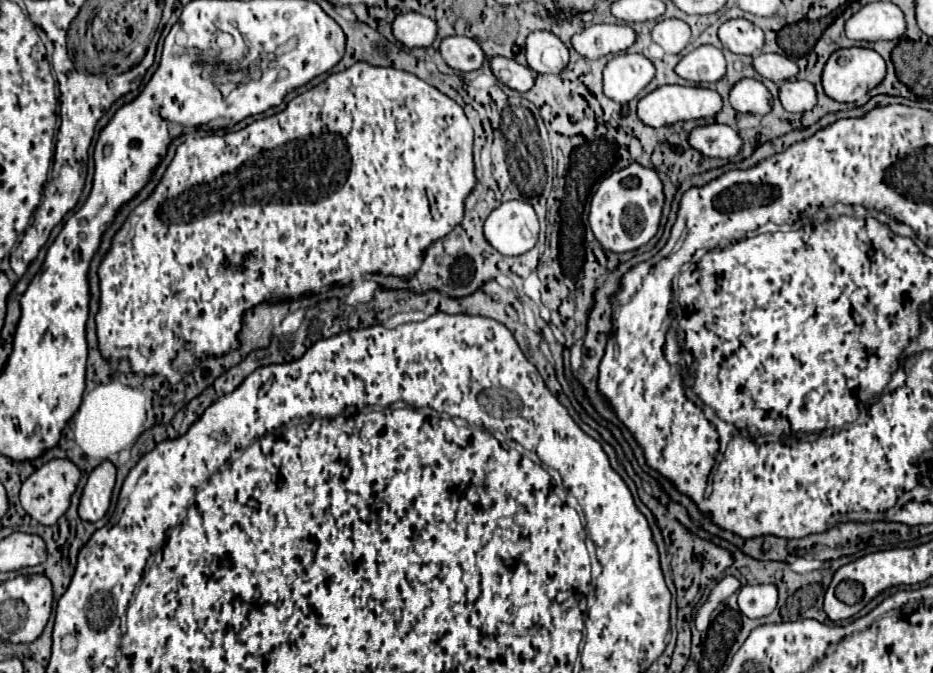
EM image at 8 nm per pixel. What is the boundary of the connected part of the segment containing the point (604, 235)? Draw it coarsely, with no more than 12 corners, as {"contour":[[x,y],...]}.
{"contour":[[629,164],[593,194],[589,224],[611,252],[657,232],[663,184]]}

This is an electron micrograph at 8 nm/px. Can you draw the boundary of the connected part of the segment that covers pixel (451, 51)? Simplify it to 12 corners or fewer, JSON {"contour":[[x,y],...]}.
{"contour":[[467,36],[439,44],[443,60],[459,72],[481,68],[483,50]]}

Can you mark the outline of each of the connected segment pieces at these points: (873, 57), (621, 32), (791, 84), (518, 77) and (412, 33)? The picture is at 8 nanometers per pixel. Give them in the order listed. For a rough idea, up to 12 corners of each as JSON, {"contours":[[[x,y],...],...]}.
{"contours":[[[839,48],[821,84],[837,102],[857,102],[885,78],[871,48]],[[593,24],[571,42],[581,56],[597,60],[629,48],[627,24]],[[797,78],[779,84],[787,112],[805,112],[817,102],[813,84]],[[513,58],[489,60],[497,80],[517,92],[533,86],[533,74]],[[417,12],[393,20],[393,36],[409,48],[435,40],[437,24]]]}

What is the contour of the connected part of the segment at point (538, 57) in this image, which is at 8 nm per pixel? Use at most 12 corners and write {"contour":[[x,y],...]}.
{"contour":[[547,30],[527,36],[527,64],[537,74],[565,68],[567,46]]}

